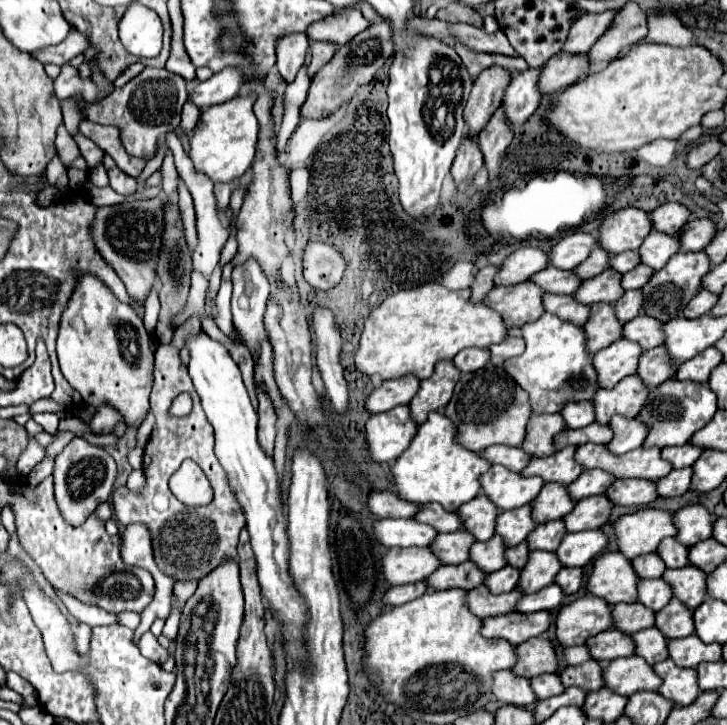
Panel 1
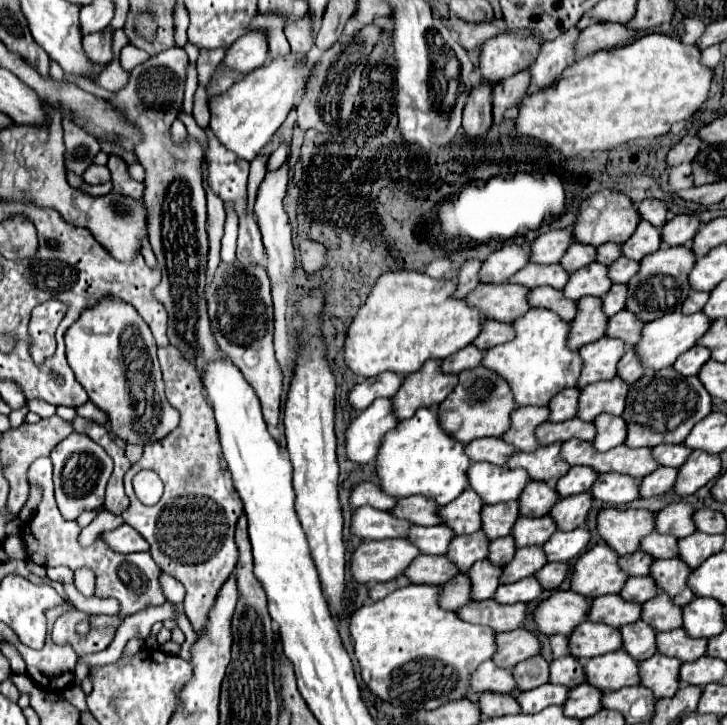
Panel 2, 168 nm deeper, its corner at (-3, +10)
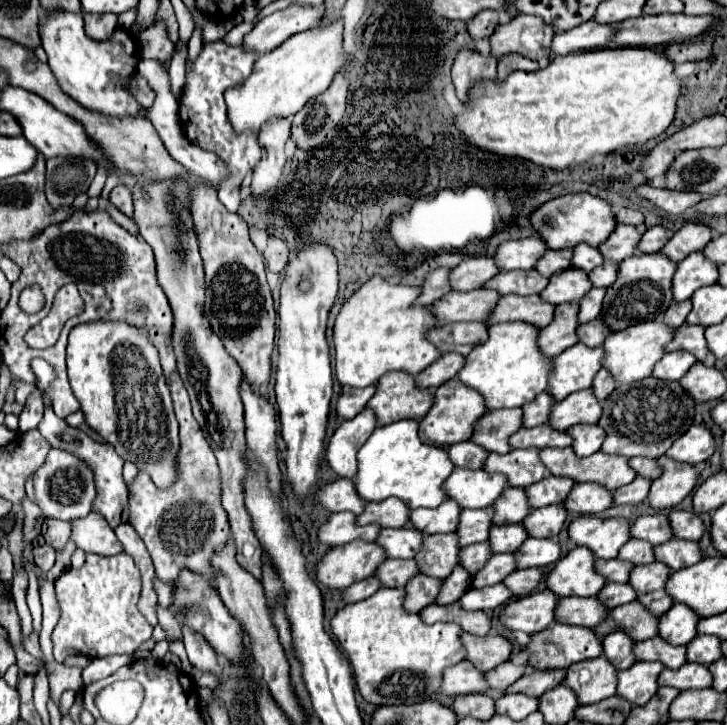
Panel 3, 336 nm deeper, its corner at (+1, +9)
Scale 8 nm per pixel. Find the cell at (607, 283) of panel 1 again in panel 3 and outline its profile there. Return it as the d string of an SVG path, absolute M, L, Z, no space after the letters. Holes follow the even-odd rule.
M568 268L560 274L554 274L540 296L550 304L580 302L580 298L584 298L588 290L592 290L592 282L588 282L588 272Z

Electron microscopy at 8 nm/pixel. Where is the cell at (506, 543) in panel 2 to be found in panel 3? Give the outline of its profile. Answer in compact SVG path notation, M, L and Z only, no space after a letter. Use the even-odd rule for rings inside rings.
M490 542L472 544L472 546L462 548L462 552L460 552L460 564L462 564L470 574L476 574L478 570L482 570L484 564L488 562L488 558L492 558Z

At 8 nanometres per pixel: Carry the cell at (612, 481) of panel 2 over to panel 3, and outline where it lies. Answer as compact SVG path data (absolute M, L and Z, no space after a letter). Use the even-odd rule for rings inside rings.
M582 482L572 488L564 506L568 512L576 514L598 514L612 506L612 490L596 482Z

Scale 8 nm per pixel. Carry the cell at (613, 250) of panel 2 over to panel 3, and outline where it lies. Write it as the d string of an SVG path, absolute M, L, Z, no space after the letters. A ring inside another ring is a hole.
M578 244L574 248L574 256L572 256L572 266L582 268L586 272L592 272L596 266L600 266L604 262L604 256L600 254L598 248L592 248L588 244Z

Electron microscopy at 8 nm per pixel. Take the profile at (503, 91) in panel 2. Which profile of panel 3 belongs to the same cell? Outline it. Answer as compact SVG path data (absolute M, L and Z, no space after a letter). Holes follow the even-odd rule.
M508 54L502 60L498 60L498 82L504 82L508 78L508 74L516 72L516 70L534 72L534 70L538 70L538 62L518 56L518 54Z

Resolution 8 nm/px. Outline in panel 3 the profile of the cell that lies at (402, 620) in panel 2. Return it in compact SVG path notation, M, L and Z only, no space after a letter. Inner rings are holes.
M380 588L374 596L362 602L346 604L342 610L338 610L338 614L330 622L334 636L338 638L342 650L346 652L352 664L360 694L364 696L364 700L376 706L416 704L436 698L440 694L444 670L448 666L456 666L456 662L466 660L464 644L460 642L460 634L464 630L456 624L444 624L444 622L436 622L432 626L426 624L418 614L404 610L404 598L406 598L406 590Z

